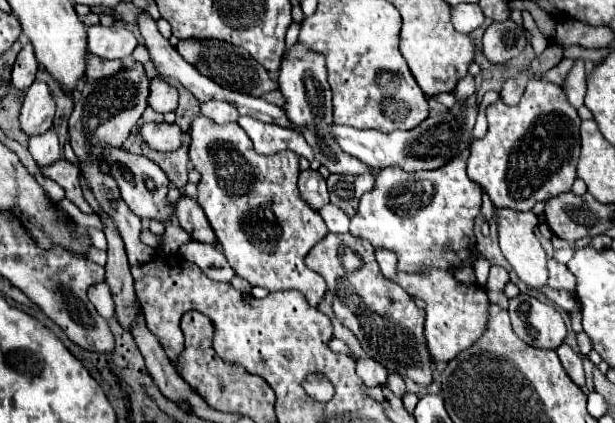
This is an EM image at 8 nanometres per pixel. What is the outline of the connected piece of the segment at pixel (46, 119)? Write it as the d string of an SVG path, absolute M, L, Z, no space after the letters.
M36 80L28 90L20 110L20 126L28 136L50 130L56 112L56 102L46 82Z

